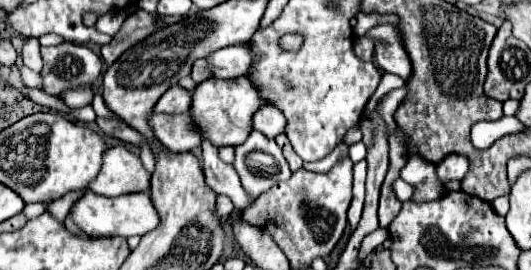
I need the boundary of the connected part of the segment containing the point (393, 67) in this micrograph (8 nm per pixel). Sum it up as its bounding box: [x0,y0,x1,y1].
[366,24,412,80]

